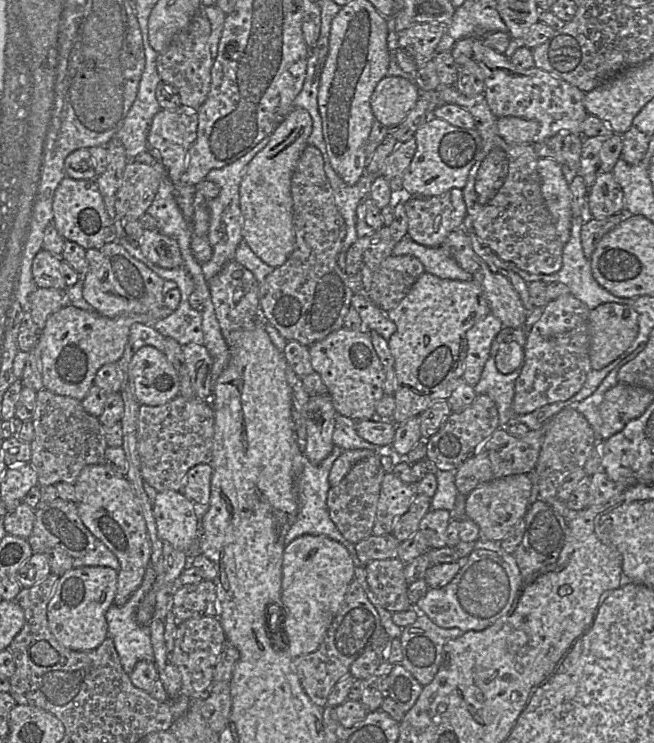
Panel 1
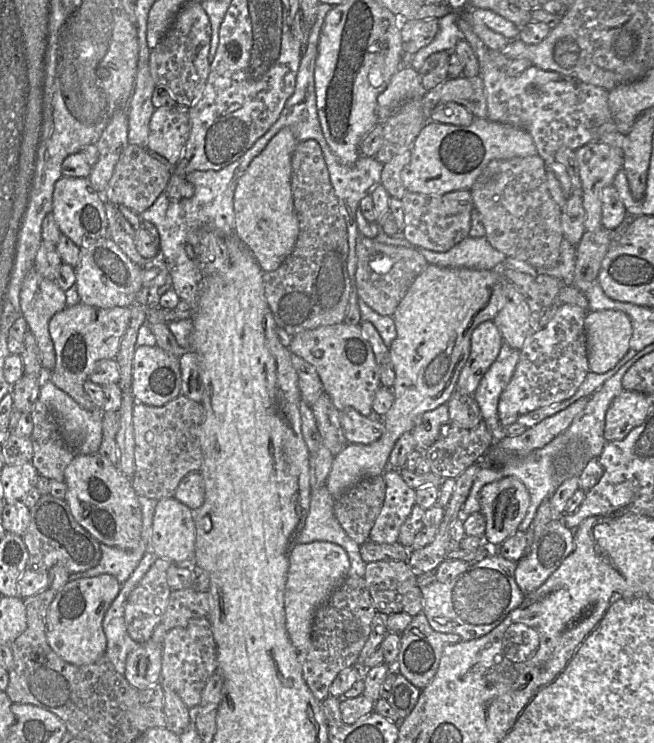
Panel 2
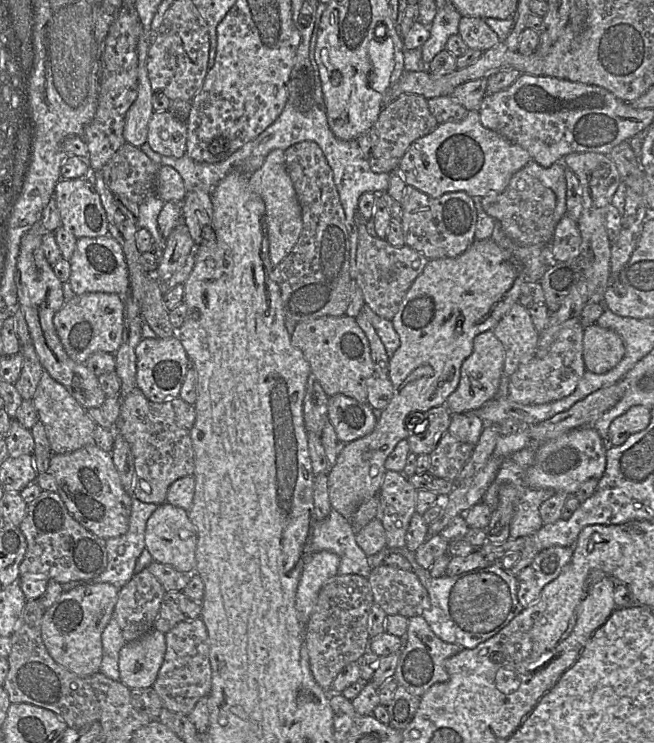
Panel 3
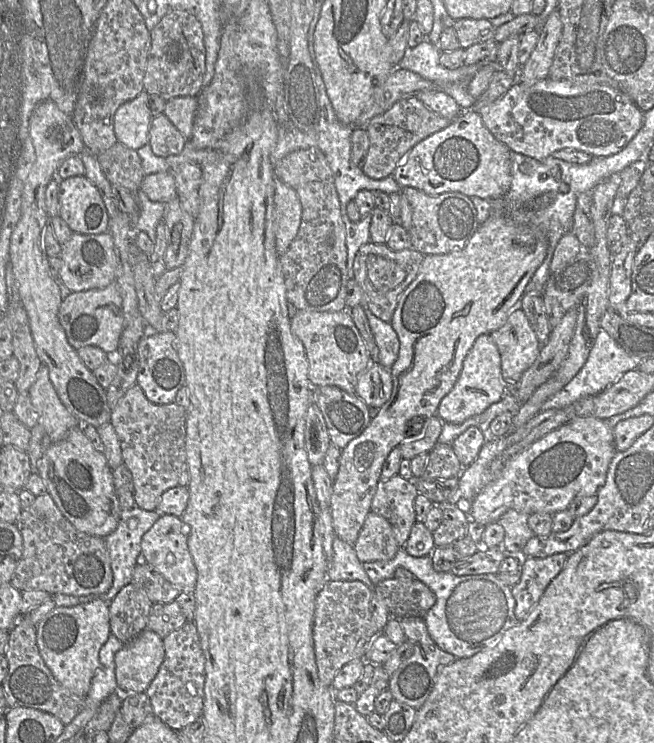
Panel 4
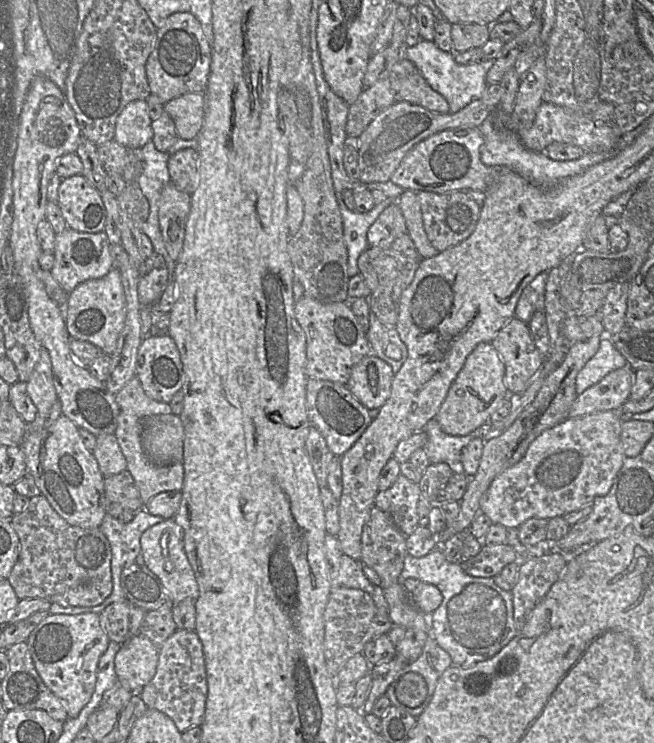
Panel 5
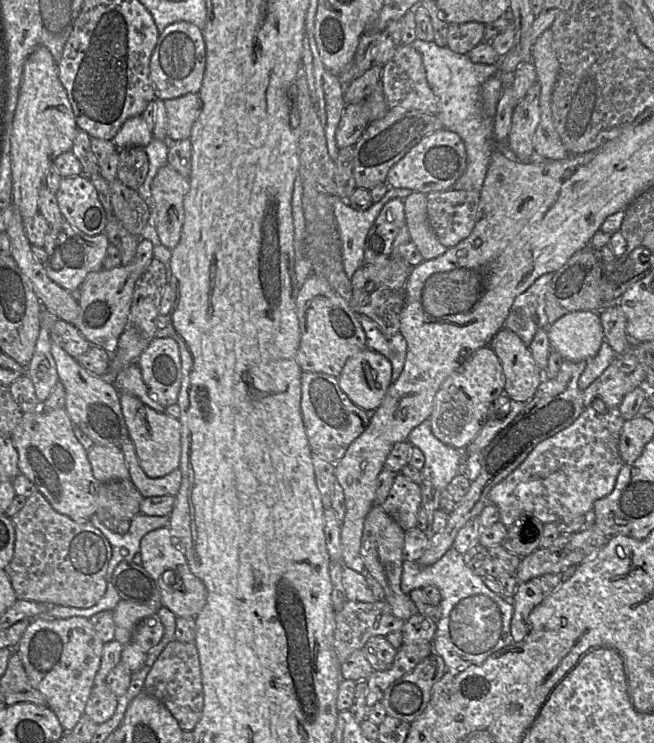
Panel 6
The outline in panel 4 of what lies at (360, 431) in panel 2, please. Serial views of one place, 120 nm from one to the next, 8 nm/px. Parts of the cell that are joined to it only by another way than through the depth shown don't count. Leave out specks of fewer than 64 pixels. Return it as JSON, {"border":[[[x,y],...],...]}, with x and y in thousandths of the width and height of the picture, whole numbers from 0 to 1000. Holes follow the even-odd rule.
{"border":[[[514,520],[479,521],[477,538],[494,559],[505,596],[520,604],[549,587],[567,567],[558,541]]]}

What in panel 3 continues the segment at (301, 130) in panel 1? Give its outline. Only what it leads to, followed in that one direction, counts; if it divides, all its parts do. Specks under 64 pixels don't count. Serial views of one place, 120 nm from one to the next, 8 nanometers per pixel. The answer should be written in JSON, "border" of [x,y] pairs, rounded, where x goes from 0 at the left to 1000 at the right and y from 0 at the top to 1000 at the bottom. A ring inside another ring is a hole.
{"border":[[[416,202],[402,222],[381,236],[381,248],[405,273],[405,307],[411,326],[411,347],[424,358],[448,335],[462,311],[460,279],[436,223],[436,203]]]}

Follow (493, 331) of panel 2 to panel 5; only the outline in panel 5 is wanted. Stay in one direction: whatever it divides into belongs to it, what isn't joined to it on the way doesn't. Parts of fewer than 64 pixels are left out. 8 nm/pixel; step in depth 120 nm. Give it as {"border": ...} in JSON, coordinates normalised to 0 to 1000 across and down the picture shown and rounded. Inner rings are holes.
{"border":[[[732,462],[713,482],[665,560],[676,580],[687,585],[709,587],[742,571],[765,542],[777,537],[771,505],[771,489],[752,463]]]}

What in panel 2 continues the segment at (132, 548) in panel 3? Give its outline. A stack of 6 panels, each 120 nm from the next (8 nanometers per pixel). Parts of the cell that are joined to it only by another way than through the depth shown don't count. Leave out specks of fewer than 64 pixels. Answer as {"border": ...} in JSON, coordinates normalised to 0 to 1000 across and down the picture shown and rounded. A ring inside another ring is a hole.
{"border":[[[211,668],[211,676],[217,689],[213,734],[202,740],[188,740],[154,732],[154,752],[150,760],[133,769],[110,771],[107,781],[168,773],[187,786],[199,777],[220,746],[231,740],[232,699],[242,673]]]}

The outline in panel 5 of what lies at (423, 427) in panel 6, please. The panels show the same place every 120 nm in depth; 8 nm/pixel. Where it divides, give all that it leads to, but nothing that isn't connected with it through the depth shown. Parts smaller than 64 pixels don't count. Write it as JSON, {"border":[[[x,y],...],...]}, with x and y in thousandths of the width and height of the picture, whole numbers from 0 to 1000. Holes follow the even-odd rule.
{"border":[[[665,563],[656,565],[647,580],[653,584],[653,595],[645,602],[651,610],[656,623],[683,623],[693,633],[703,633],[706,604],[725,590],[739,588],[751,577],[749,565],[709,587],[694,587],[682,584],[673,576]]]}

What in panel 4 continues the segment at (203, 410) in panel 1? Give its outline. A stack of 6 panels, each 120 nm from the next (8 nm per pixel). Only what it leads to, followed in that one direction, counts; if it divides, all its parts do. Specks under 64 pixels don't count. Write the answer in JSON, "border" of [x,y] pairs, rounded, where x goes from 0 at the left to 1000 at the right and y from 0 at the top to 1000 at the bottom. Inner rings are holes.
{"border":[[[208,515],[200,520],[170,550],[170,569],[180,585],[187,606],[188,622],[200,635],[203,665],[208,681],[219,686],[237,686],[246,666],[258,657],[286,654],[289,651],[289,633],[284,620],[286,550],[269,544],[235,544],[229,541],[216,521]]]}

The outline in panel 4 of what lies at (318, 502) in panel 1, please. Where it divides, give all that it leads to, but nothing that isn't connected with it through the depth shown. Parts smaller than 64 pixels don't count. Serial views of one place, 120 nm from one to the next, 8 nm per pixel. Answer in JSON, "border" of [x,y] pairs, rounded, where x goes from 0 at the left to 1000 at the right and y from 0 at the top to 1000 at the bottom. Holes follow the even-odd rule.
{"border":[[[514,723],[509,727],[509,751],[502,756],[500,779],[505,782],[552,782],[566,794],[572,786],[547,752],[541,735]]]}

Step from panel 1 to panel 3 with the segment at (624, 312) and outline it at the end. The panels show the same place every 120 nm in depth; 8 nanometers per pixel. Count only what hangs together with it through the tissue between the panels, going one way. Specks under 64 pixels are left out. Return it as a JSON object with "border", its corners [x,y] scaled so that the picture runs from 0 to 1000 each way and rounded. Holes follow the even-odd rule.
{"border":[[[913,435],[893,440],[891,485],[898,499],[928,502],[951,485],[954,476],[956,464],[943,447]]]}

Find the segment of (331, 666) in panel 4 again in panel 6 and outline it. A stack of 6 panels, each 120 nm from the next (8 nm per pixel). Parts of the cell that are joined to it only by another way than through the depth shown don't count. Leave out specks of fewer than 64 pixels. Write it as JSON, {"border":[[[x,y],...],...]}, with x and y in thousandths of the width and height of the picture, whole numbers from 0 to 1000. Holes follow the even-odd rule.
{"border":[[[529,809],[524,818],[512,825],[511,871],[518,891],[523,894],[541,876],[554,873],[566,859],[615,849],[618,840],[618,834],[601,826],[592,809]]]}

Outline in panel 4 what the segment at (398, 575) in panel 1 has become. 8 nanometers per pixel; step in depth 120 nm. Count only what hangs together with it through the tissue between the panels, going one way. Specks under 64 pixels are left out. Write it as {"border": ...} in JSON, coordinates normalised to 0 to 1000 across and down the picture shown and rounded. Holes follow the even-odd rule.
{"border":[[[596,778],[572,789],[576,802],[589,813],[596,832],[647,832],[665,813],[667,802],[645,782]]]}

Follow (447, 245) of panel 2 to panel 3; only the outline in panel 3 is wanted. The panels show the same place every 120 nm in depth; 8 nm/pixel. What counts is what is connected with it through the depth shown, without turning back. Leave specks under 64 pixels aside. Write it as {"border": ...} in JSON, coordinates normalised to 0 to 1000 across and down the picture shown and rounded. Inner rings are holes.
{"border":[[[621,249],[612,276],[619,330],[644,341],[654,350],[694,347],[726,324],[729,287],[723,266],[711,258],[687,258],[662,266]]]}

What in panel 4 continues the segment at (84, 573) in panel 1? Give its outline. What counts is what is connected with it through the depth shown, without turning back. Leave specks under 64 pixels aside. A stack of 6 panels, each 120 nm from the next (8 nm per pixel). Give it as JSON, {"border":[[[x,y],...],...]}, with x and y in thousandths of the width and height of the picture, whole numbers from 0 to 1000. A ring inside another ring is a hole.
{"border":[[[154,803],[107,817],[84,817],[57,840],[57,868],[84,914],[121,938],[131,938],[151,895],[151,878],[170,855],[167,812]]]}

